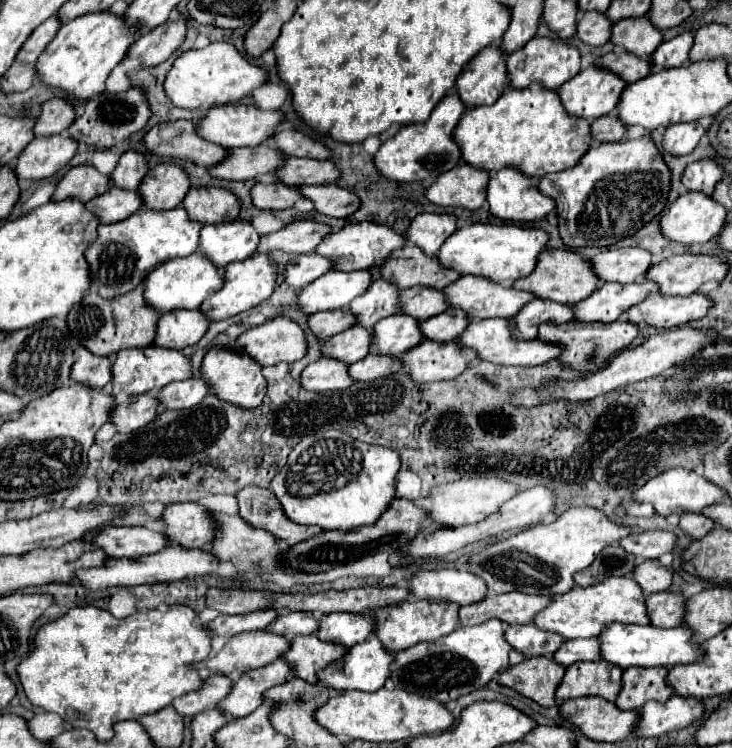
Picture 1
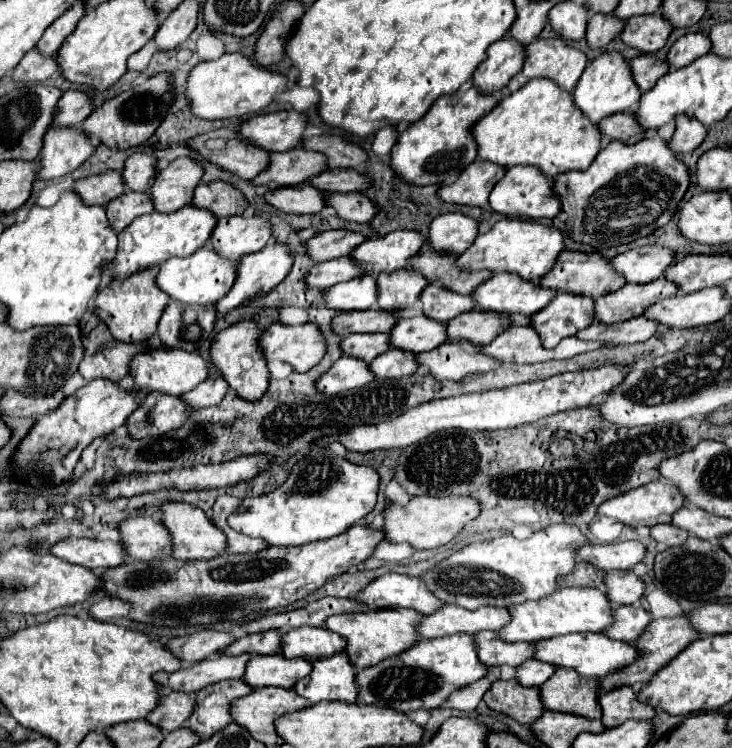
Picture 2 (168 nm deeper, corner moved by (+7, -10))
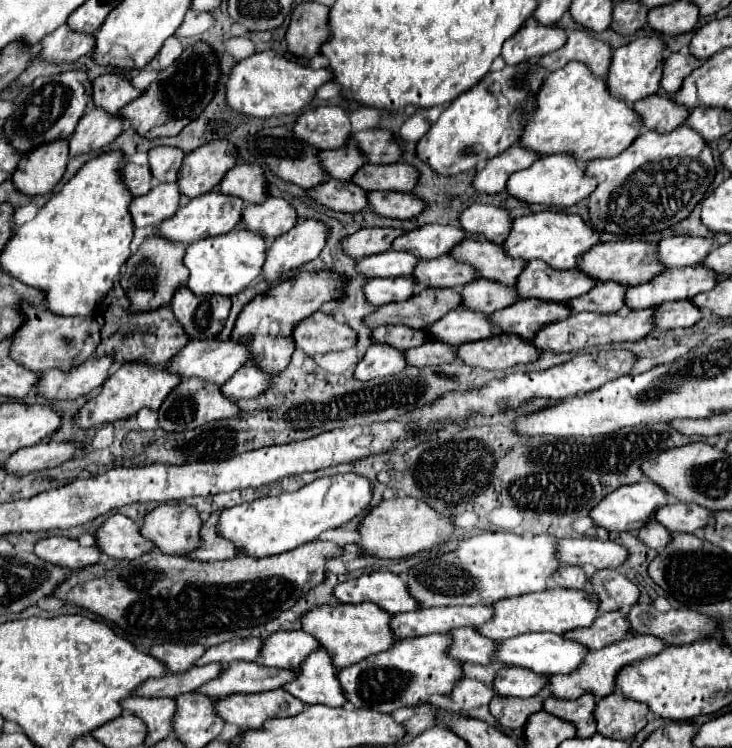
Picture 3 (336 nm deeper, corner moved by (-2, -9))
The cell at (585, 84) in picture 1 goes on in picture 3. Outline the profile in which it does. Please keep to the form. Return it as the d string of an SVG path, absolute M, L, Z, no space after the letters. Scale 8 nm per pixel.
M643 36L643 38L633 40L627 46L617 48L613 52L611 72L607 76L611 94L615 94L617 98L625 98L627 102L637 102L655 94L661 86L661 72L663 72L663 62L665 62L663 52L665 52L665 42L659 36Z

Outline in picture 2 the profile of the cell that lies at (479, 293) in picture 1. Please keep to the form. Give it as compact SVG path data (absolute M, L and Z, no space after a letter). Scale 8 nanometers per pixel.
M498 273L478 285L470 297L482 311L492 311L508 317L522 313L530 317L532 313L546 307L554 295L556 291L532 285L518 275Z

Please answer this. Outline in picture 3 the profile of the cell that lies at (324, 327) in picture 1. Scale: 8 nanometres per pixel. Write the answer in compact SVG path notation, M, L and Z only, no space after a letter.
M423 288L409 300L391 302L377 308L365 318L367 326L403 324L411 328L425 328L443 318L443 314L461 308L461 294L453 288Z

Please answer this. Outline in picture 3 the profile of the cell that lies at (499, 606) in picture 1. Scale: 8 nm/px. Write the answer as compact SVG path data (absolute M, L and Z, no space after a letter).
M447 606L447 608L419 608L413 612L395 614L389 622L397 640L407 636L425 636L435 632L451 632L459 626L479 626L491 620L491 606Z

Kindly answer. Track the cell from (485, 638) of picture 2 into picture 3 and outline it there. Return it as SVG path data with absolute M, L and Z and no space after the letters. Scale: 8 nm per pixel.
M455 628L449 632L453 642L449 646L451 658L459 662L475 662L475 664L489 664L493 662L495 642L483 638L473 628Z

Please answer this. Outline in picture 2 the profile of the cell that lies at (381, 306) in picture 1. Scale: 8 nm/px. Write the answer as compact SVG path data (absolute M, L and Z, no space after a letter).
M398 269L394 273L380 273L378 277L378 307L384 311L402 311L412 307L424 285L428 285L428 281L416 273L416 271L408 271L408 269Z

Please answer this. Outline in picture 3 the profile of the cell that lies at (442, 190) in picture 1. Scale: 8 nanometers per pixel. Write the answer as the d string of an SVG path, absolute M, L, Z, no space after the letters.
M515 144L509 150L505 150L503 154L491 158L485 164L485 168L477 172L477 176L473 180L473 186L479 192L485 192L485 194L503 192L505 184L507 184L507 178L513 172L529 168L535 160L539 160L539 156L531 154L531 150L523 150L523 146Z

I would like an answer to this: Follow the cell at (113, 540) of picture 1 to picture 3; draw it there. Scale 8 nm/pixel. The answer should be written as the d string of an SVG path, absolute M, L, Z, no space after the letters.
M49 536L35 542L33 554L43 558L45 562L51 562L55 566L63 566L69 570L81 570L83 566L95 564L99 560L97 546L83 548L77 544L77 540L67 536Z

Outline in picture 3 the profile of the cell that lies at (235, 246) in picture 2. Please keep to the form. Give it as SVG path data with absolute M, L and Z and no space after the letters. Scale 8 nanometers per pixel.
M269 196L263 204L251 204L243 210L243 224L249 230L261 230L273 242L297 224L297 212L287 200Z

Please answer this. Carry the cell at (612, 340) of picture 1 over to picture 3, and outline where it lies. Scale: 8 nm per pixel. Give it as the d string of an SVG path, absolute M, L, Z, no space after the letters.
M691 300L665 302L655 312L655 330L673 330L689 328L703 318L703 312L697 306L691 306Z

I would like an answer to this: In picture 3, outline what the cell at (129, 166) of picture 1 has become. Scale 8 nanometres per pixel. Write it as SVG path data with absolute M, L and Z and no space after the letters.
M173 146L151 148L149 166L151 166L153 178L157 182L175 182L183 158L185 158L185 152L181 148L173 148Z

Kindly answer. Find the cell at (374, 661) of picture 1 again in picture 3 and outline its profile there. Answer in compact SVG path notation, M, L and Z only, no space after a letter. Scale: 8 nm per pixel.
M323 648L315 650L311 658L301 662L301 666L295 672L297 672L297 678L293 682L287 682L287 686L281 686L291 696L299 698L307 706L311 704L343 706L345 704L341 684L335 676L335 666L331 664L331 658L323 654Z

